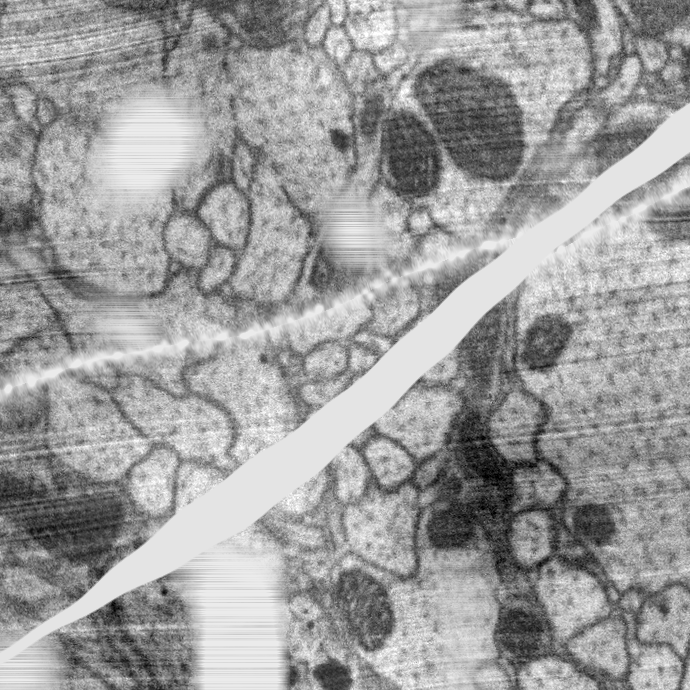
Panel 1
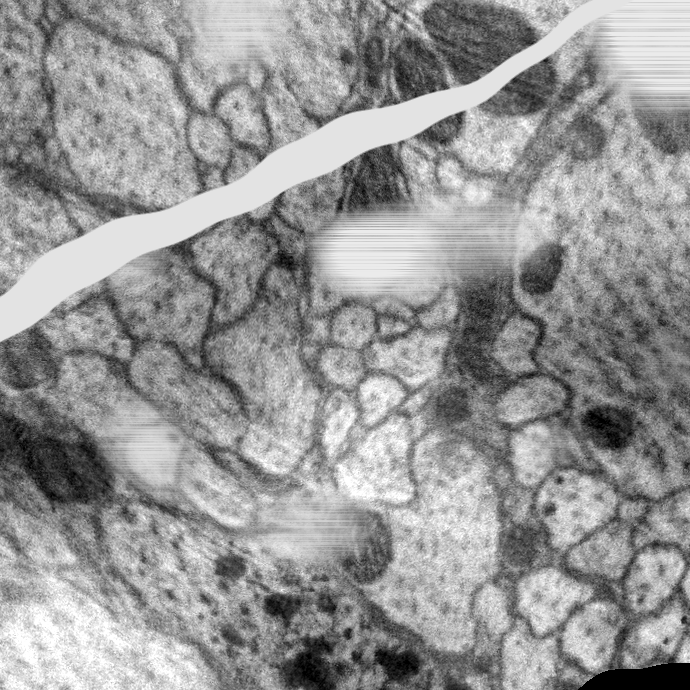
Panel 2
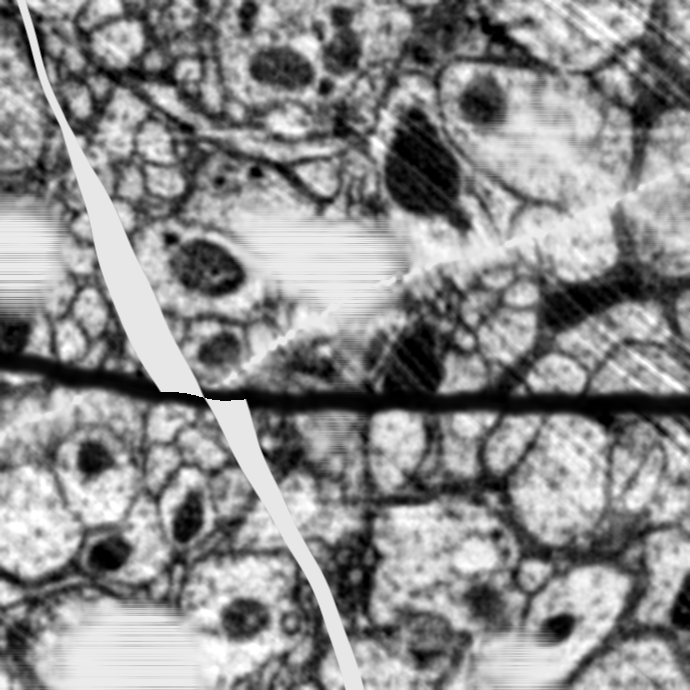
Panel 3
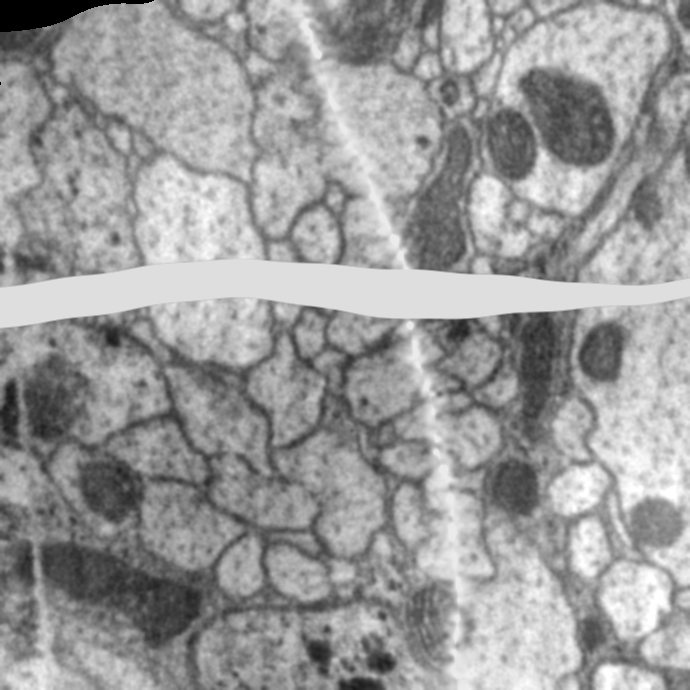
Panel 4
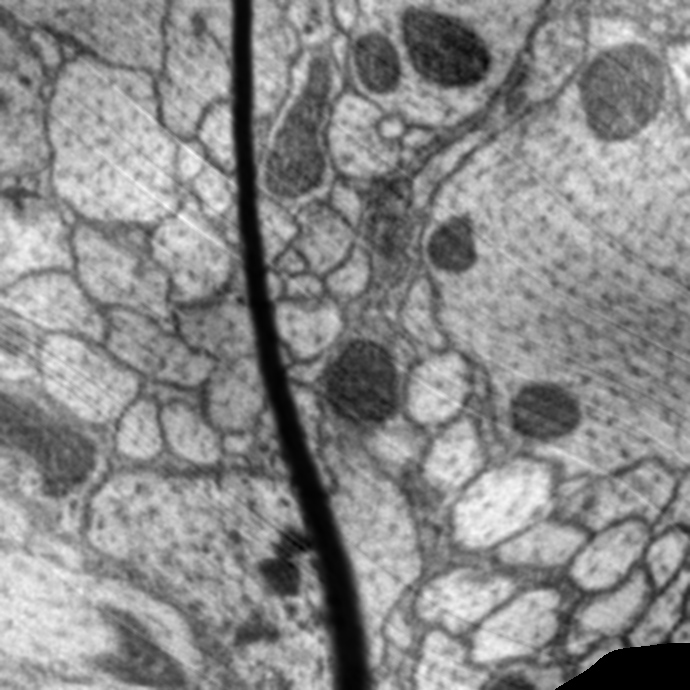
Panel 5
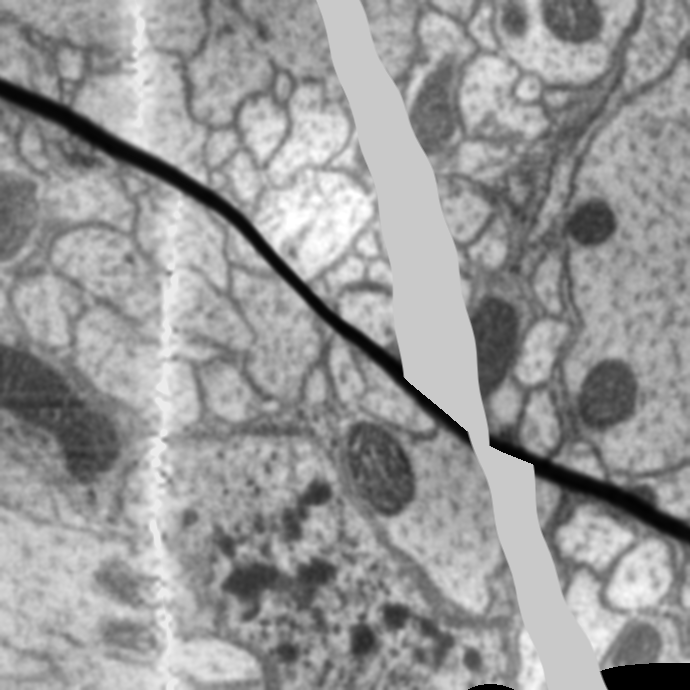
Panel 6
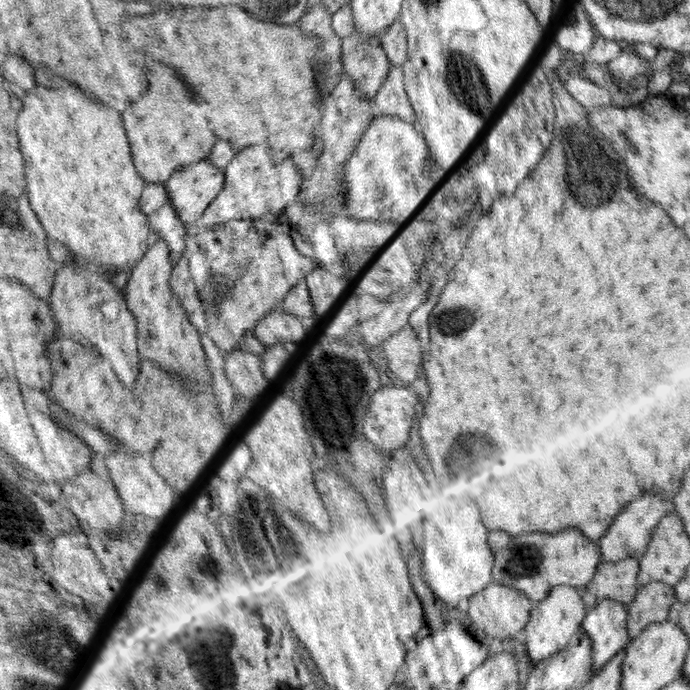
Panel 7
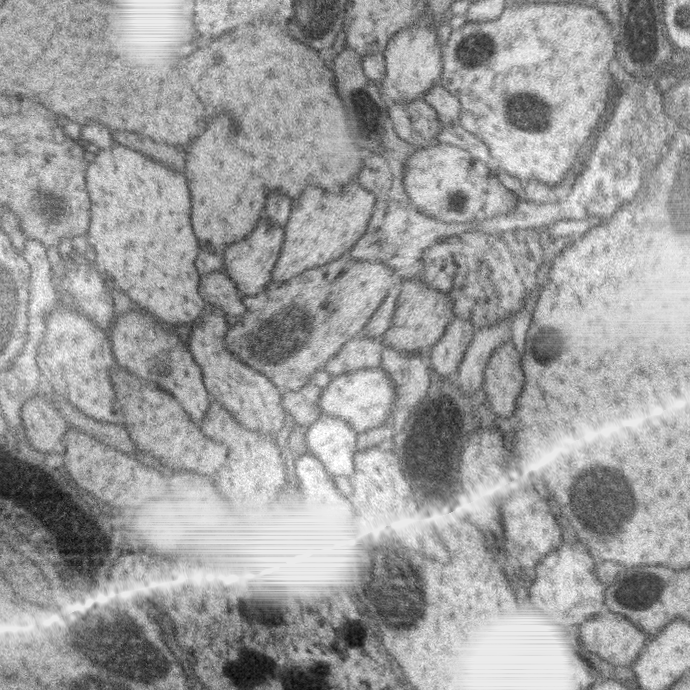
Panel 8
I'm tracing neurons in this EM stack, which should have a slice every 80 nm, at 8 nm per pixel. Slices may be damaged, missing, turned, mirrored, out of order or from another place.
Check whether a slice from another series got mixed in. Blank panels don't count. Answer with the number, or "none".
3

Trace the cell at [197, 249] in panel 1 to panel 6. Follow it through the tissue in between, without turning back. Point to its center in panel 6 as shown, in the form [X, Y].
[225, 142]

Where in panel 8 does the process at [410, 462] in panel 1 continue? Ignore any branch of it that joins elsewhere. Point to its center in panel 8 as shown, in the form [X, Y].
[334, 439]

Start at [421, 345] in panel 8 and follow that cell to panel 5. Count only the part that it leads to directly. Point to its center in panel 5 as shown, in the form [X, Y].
[326, 239]

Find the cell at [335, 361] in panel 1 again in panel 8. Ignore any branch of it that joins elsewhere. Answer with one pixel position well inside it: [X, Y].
[355, 354]

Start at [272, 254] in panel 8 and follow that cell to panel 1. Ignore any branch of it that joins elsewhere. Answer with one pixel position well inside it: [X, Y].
[227, 212]

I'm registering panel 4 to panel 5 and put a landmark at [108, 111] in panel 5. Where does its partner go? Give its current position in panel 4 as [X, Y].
[194, 223]

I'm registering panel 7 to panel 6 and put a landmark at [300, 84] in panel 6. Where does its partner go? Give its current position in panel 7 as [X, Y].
[246, 145]

